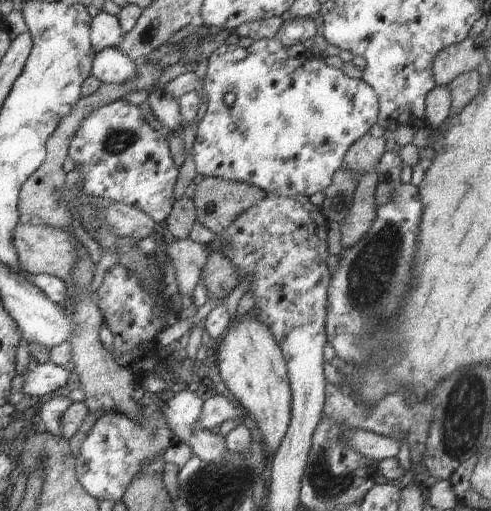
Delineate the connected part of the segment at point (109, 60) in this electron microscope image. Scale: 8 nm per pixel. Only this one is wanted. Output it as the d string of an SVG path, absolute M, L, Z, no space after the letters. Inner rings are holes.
M118 47L104 48L94 55L92 75L102 83L121 85L132 81L138 74L137 63L133 62Z

